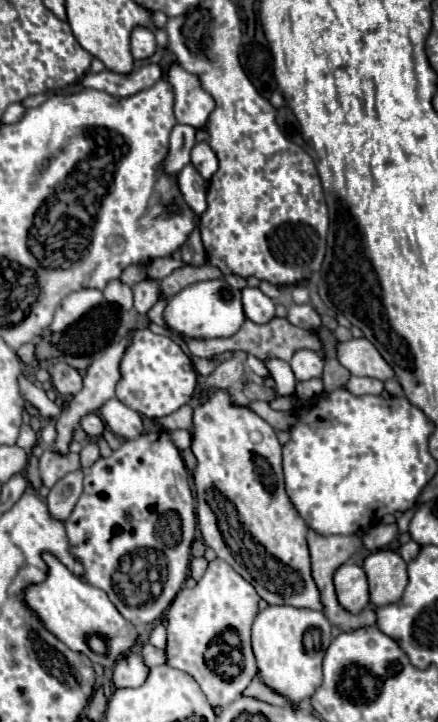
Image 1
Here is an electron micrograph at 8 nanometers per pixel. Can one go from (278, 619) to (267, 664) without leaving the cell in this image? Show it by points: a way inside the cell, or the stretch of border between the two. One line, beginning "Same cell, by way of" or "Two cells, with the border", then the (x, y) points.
Same cell, by way of (273, 642)

